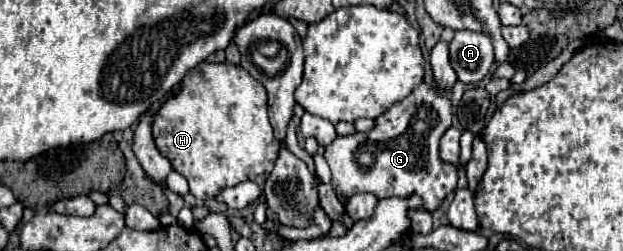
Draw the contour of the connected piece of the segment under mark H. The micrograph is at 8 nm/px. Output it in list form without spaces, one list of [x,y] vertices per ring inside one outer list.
[[[198,63],[184,77],[184,87],[176,97],[170,97],[162,109],[154,115],[152,123],[156,147],[164,157],[170,159],[174,171],[188,179],[190,193],[198,201],[216,197],[222,189],[238,185],[242,181],[254,181],[258,185],[270,175],[278,157],[278,141],[268,121],[268,103],[264,85],[258,83],[240,65],[230,63]]]

